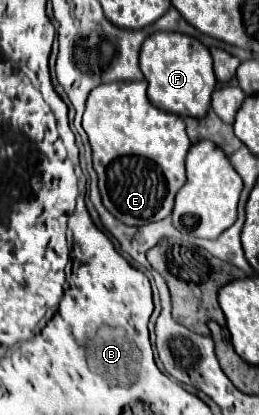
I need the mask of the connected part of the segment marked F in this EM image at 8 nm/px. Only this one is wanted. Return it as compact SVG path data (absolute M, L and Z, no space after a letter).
M154 33L148 37L140 51L140 69L148 83L148 99L154 107L180 117L206 117L210 97L216 87L210 51L194 37L182 33Z

